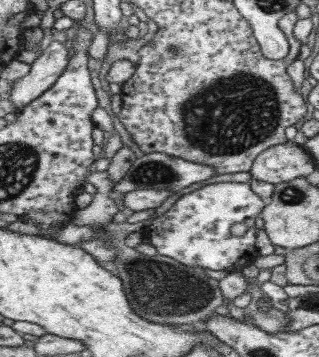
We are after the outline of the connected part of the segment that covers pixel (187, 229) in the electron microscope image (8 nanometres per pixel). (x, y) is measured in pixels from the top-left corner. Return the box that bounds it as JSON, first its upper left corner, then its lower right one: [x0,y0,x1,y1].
[143,182,265,271]

